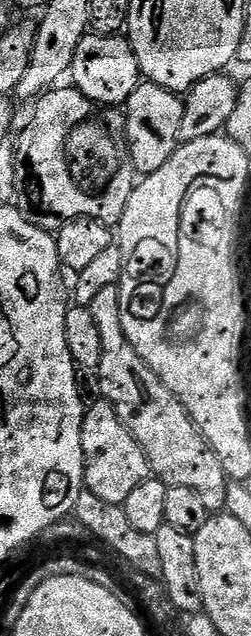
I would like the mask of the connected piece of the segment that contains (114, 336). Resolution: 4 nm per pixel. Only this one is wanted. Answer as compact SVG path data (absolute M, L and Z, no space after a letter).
M120 286L101 290L91 310L95 325L99 325L99 338L103 341L103 357L96 369L101 379L102 400L119 413L119 421L126 423L135 441L139 441L149 462L149 470L156 478L163 480L168 487L184 485L186 489L195 489L195 493L203 497L203 505L207 505L210 513L224 512L231 480L223 469L221 458L202 437L200 429L175 393L163 385L147 361L135 353L131 341L127 341L121 328Z

